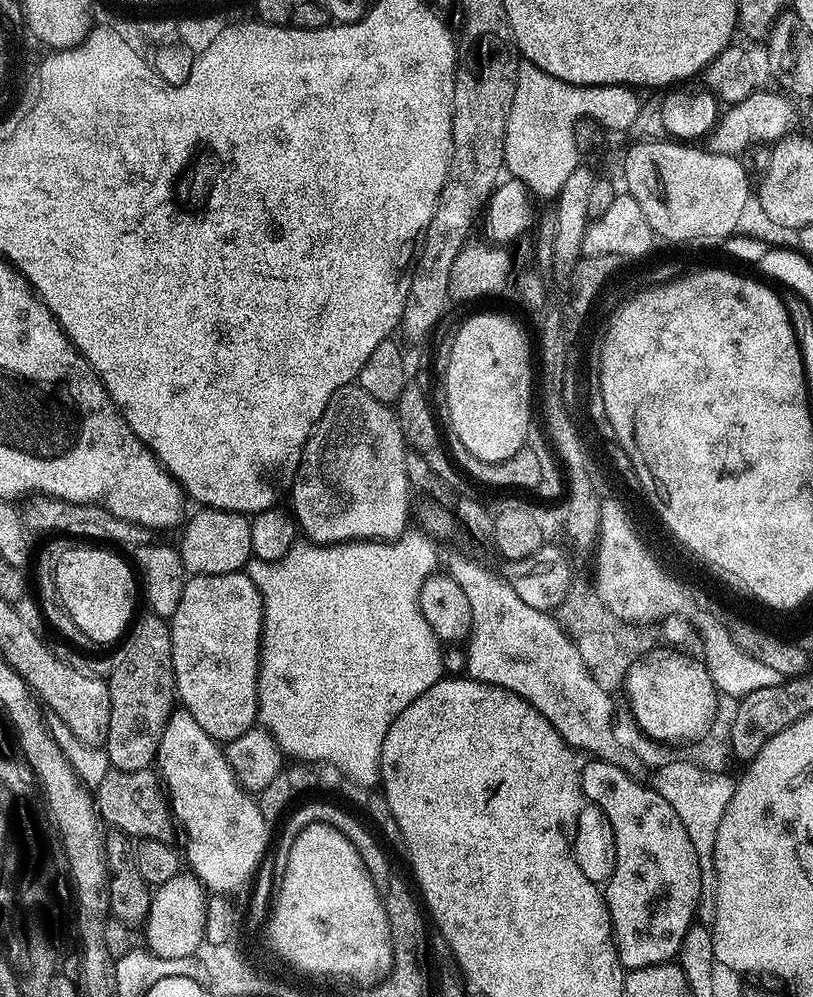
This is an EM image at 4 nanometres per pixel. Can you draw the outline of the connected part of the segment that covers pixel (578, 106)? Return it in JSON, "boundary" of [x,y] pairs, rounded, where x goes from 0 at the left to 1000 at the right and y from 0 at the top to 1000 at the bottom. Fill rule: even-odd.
{"boundary":[[[641,62],[637,66],[637,78],[632,86],[632,102],[622,122],[620,139],[620,166],[626,178],[642,182],[656,198],[677,197],[684,199],[711,164],[711,151],[706,140],[706,126],[713,118],[731,119],[749,133],[771,133],[780,126],[780,120],[787,112],[790,96],[781,88],[766,84],[697,84],[667,70],[662,66]]]}

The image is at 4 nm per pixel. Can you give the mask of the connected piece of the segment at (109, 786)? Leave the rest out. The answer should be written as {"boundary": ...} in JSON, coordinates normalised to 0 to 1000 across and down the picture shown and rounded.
{"boundary":[[[180,770],[164,774],[134,772],[116,791],[116,805],[122,821],[134,831],[149,835],[164,844],[207,843],[212,830],[214,835],[214,819],[191,773]]]}

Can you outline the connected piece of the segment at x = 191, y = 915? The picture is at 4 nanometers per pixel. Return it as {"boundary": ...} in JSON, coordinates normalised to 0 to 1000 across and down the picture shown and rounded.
{"boundary":[[[235,877],[215,879],[209,881],[209,885],[196,888],[187,896],[187,908],[175,928],[175,943],[177,941],[181,954],[194,961],[240,959],[251,945],[255,908],[256,899],[251,888]]]}

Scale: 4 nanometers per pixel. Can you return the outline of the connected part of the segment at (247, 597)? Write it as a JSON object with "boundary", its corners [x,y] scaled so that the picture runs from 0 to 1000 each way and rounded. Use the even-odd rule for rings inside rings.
{"boundary":[[[304,573],[257,578],[232,577],[226,584],[224,604],[209,620],[212,632],[212,667],[216,696],[225,713],[232,714],[267,744],[279,744],[316,729],[320,713],[317,682],[320,651],[325,636],[325,601]]]}

